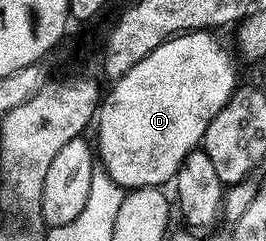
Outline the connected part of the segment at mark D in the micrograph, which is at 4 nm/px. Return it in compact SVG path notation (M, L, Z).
M209 30L182 32L179 36L172 36L170 40L163 42L163 46L151 50L147 58L135 62L135 66L131 66L127 74L112 81L113 89L104 93L95 117L95 152L100 167L101 164L105 167L102 168L104 175L110 176L121 188L130 190L168 185L177 175L179 166L183 166L183 158L198 151L211 118L215 118L215 114L219 114L219 110L227 106L231 94L239 86L238 61L232 51L229 53L225 49L224 42L217 36L220 35Z

